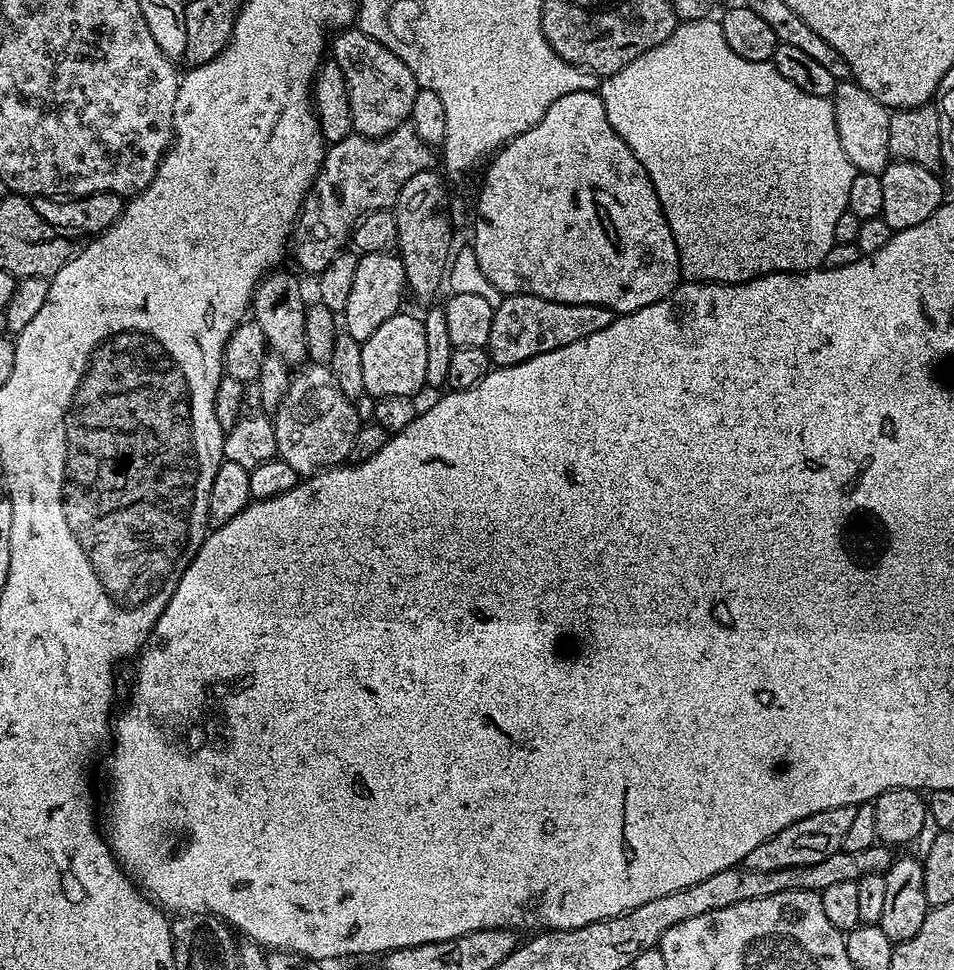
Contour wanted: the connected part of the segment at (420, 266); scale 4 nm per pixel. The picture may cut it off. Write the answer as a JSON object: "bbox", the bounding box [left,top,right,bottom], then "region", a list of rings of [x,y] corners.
{"bbox":[395,169,454,310],"region":[[[435,169],[419,171],[404,182],[395,206],[397,253],[403,262],[405,283],[420,310],[431,307],[441,284],[443,286],[454,250],[450,195],[445,177]]]}

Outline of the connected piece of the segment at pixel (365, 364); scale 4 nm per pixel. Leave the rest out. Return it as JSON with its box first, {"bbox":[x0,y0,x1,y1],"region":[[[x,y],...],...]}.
{"bbox":[360,310,426,400],"region":[[[407,310],[397,312],[394,318],[386,318],[374,334],[370,334],[368,340],[360,345],[362,350],[362,382],[364,391],[376,400],[382,398],[394,398],[395,396],[415,397],[419,388],[423,389],[426,385],[426,330],[424,329],[423,319],[419,315],[411,316]]]}

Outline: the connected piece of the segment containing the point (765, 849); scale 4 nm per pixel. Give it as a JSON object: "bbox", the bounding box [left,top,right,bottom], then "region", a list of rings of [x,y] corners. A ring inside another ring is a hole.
{"bbox":[747,806,856,872],"region":[[[834,806],[830,810],[822,810],[818,814],[810,814],[810,818],[802,818],[786,830],[778,830],[774,838],[762,842],[762,846],[754,846],[748,854],[747,867],[763,872],[773,872],[794,866],[810,866],[830,858],[830,854],[842,849],[842,838],[846,838],[846,830],[852,824],[856,809],[853,806]]]}

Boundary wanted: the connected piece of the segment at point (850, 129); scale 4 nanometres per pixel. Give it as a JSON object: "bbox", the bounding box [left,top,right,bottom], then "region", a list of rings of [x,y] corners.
{"bbox":[833,80,890,176],"region":[[[852,80],[837,81],[833,97],[835,126],[842,150],[857,171],[880,176],[890,163],[889,109],[872,95],[866,94],[866,90]]]}

